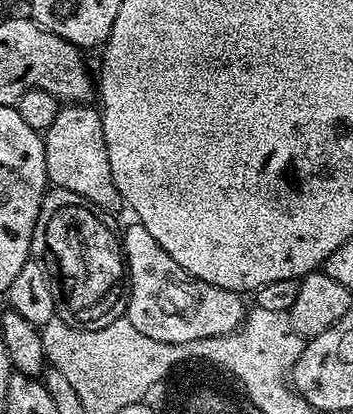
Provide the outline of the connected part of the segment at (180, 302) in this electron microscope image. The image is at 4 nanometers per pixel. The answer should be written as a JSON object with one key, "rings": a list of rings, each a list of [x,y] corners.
{"rings":[[[131,221],[127,232],[122,232],[121,246],[125,256],[125,275],[131,279],[131,292],[125,295],[125,316],[133,323],[138,332],[153,337],[154,341],[183,343],[185,341],[200,340],[205,337],[221,337],[233,333],[242,325],[245,318],[245,306],[243,307],[244,296],[237,291],[221,289],[217,285],[209,285],[197,277],[190,275],[145,229],[145,225],[138,221]]]}

